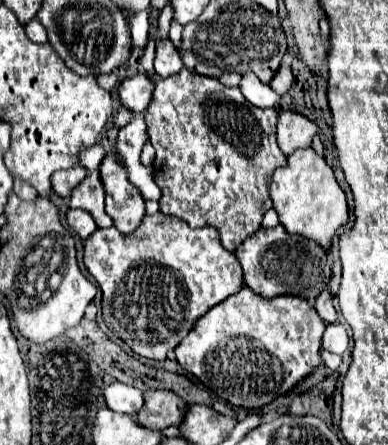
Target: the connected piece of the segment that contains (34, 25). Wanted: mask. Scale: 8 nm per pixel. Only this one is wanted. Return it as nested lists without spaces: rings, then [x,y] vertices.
[[[36,17],[30,23],[26,23],[24,29],[26,29],[26,35],[28,35],[30,41],[34,41],[34,43],[46,43],[48,41],[46,39],[46,31],[44,31],[42,23]]]

